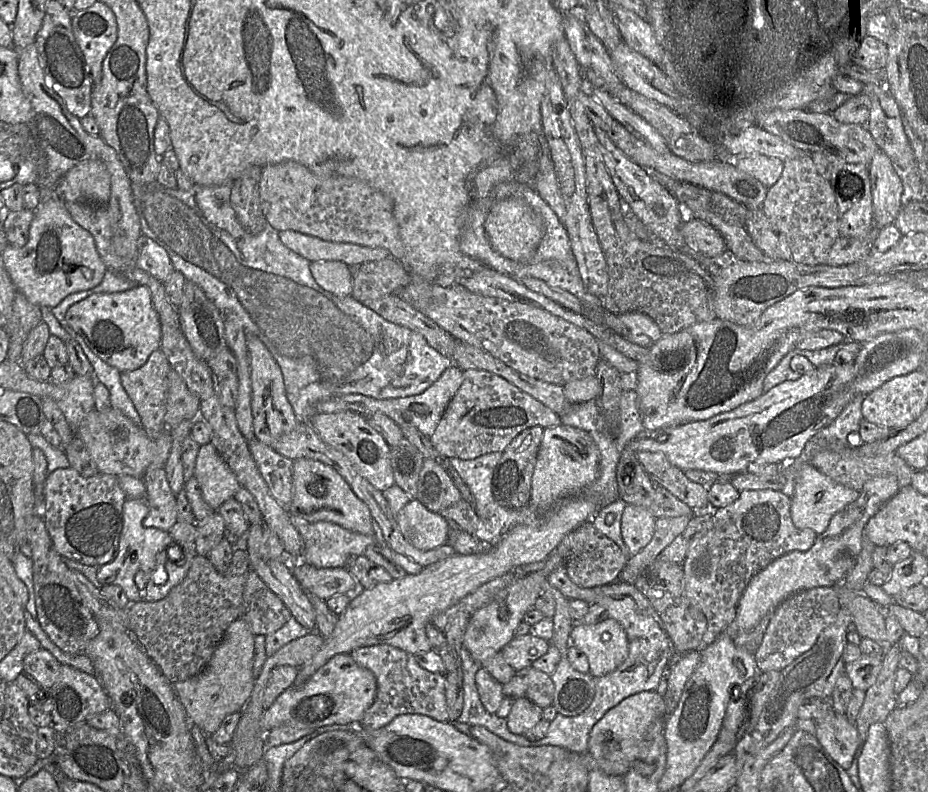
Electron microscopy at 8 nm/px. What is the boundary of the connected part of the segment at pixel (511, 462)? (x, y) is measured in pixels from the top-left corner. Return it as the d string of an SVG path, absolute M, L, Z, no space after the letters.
M534 426L519 433L502 452L491 481L492 503L484 507L485 517L491 517L497 506L520 509L527 505L531 495L532 476L544 429Z

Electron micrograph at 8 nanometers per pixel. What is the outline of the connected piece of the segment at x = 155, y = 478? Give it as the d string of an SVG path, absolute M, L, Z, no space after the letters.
M150 464L142 477L146 486L145 500L149 507L143 525L169 531L178 520L176 495L170 488L164 464Z

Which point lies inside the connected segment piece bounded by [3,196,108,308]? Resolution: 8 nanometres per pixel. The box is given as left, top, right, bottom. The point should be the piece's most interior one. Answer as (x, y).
(60, 258)

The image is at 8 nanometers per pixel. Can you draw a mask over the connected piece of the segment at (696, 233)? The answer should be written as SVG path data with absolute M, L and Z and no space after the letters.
M701 220L683 222L681 232L686 242L707 258L718 258L728 251L721 233Z

